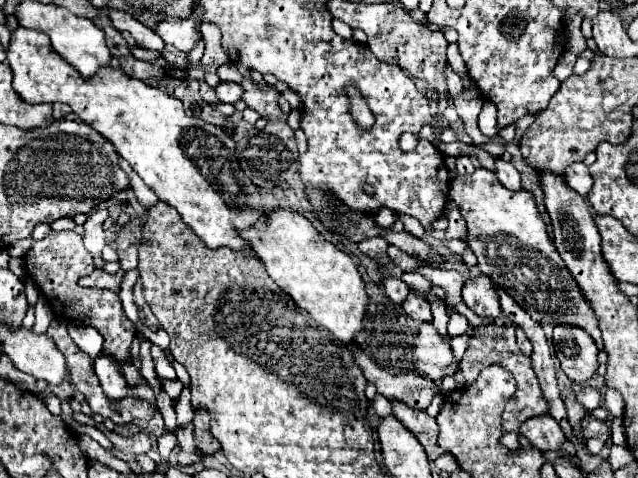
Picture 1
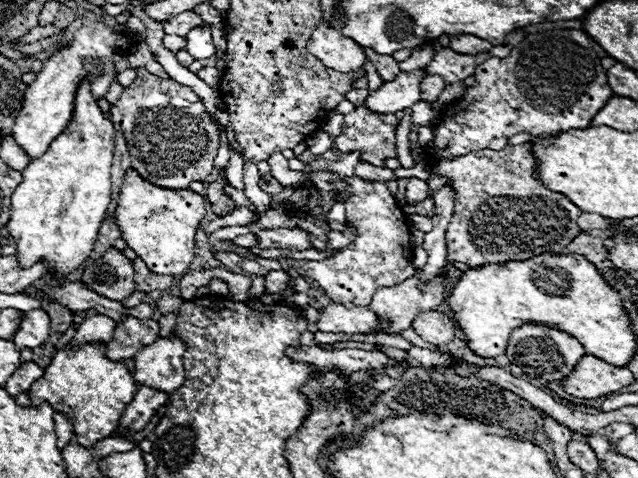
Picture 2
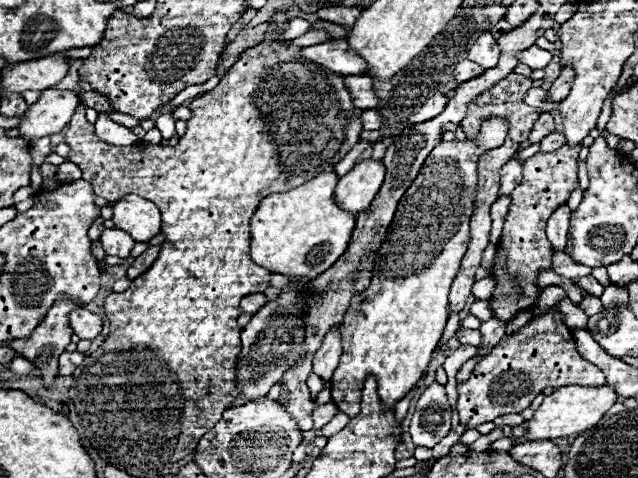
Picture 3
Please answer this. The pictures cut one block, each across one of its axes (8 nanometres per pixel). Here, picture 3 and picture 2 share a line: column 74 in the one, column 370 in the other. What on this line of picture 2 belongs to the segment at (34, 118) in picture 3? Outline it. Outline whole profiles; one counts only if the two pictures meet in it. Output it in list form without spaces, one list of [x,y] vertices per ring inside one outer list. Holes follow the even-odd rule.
[[[426,68],[400,72],[394,82],[384,82],[378,90],[370,92],[364,104],[378,114],[396,114],[398,110],[410,108],[420,100],[420,82],[426,74]]]

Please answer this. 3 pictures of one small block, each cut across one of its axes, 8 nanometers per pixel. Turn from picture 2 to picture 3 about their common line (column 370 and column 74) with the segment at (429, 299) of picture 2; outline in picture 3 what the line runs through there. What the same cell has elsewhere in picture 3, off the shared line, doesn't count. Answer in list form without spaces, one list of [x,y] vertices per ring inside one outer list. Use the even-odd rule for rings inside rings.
[[[62,296],[62,300],[58,300],[58,304],[54,304],[48,314],[44,316],[42,324],[38,324],[38,328],[34,328],[34,332],[28,336],[28,338],[18,338],[18,340],[12,340],[12,348],[28,358],[34,366],[36,366],[36,372],[40,372],[42,376],[42,382],[44,384],[52,384],[54,378],[58,376],[58,356],[64,352],[66,344],[70,344],[70,338],[72,338],[72,328],[70,328],[70,322],[68,322],[68,316],[74,308],[80,308],[82,304],[76,304],[74,300]]]

